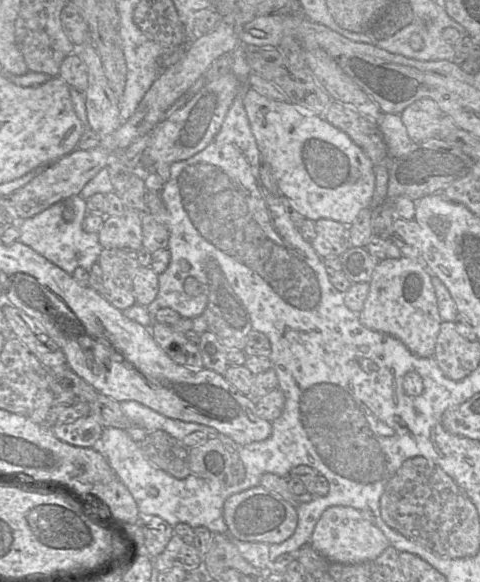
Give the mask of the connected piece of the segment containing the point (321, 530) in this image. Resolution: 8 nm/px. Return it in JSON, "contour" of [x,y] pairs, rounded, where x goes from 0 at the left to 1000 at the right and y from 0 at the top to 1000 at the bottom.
{"contour":[[[735,871],[681,873],[656,902],[644,935],[675,957],[715,969],[746,969],[783,960],[806,940],[810,928],[781,899],[763,895]]]}

